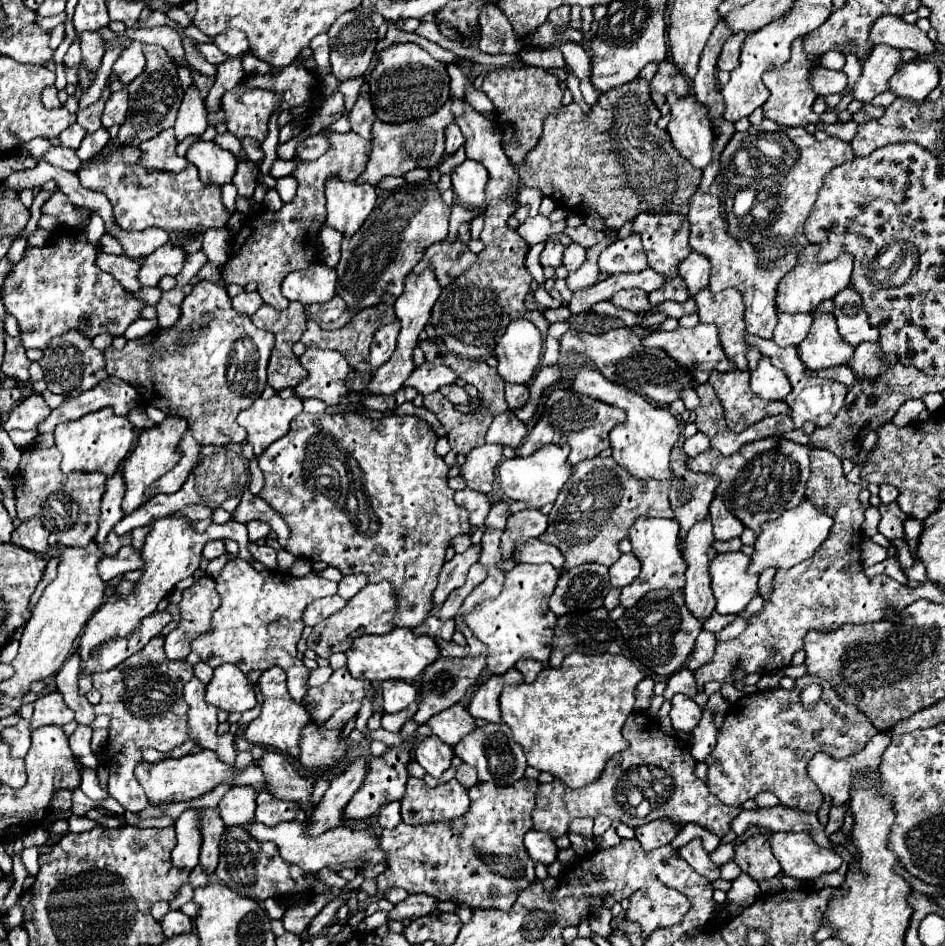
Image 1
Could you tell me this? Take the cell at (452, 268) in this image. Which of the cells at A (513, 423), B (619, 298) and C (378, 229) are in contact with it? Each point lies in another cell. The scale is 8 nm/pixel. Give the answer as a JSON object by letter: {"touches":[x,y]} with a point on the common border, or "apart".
{"A":"apart","B":"apart","C":{"touches":[429,246]}}

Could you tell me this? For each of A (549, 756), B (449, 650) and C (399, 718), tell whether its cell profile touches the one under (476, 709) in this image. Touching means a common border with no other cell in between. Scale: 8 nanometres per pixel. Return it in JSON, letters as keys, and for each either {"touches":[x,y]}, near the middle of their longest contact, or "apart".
{"A":{"touches":[500,695]},"B":"apart","C":"apart"}

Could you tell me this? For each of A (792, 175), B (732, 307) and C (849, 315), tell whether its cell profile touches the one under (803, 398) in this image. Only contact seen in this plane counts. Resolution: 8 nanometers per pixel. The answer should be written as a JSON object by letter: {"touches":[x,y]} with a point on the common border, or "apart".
{"A":{"touches":[757,336]},"B":{"touches":[746,341]},"C":"apart"}

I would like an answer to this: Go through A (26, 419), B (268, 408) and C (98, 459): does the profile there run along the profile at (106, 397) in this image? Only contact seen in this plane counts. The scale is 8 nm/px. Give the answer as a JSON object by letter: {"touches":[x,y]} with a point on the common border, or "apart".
{"A":{"touches":[45,418]},"B":"apart","C":{"touches":[91,412]}}

